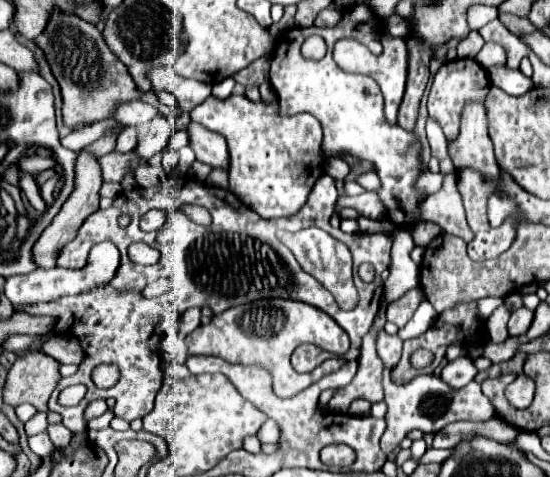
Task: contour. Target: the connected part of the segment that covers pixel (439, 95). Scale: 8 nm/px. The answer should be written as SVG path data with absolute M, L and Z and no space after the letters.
M455 59L445 63L439 73L435 75L431 93L429 93L429 115L441 125L447 141L457 139L459 131L459 119L461 119L461 107L467 103L467 99L485 99L489 91L489 77L487 71L473 59Z

